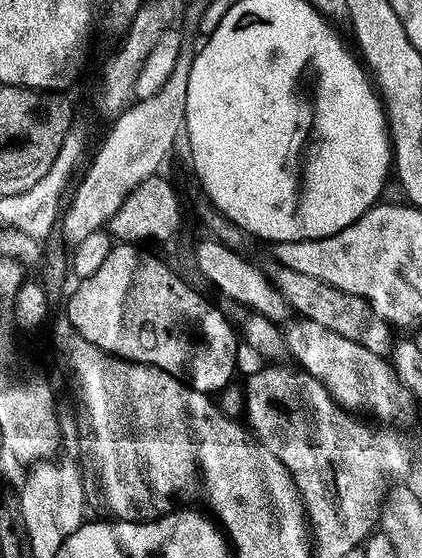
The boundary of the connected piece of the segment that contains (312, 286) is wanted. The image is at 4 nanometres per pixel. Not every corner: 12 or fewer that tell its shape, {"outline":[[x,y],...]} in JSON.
{"outline":[[273,265],[300,318],[384,356],[393,327],[365,298]]}

